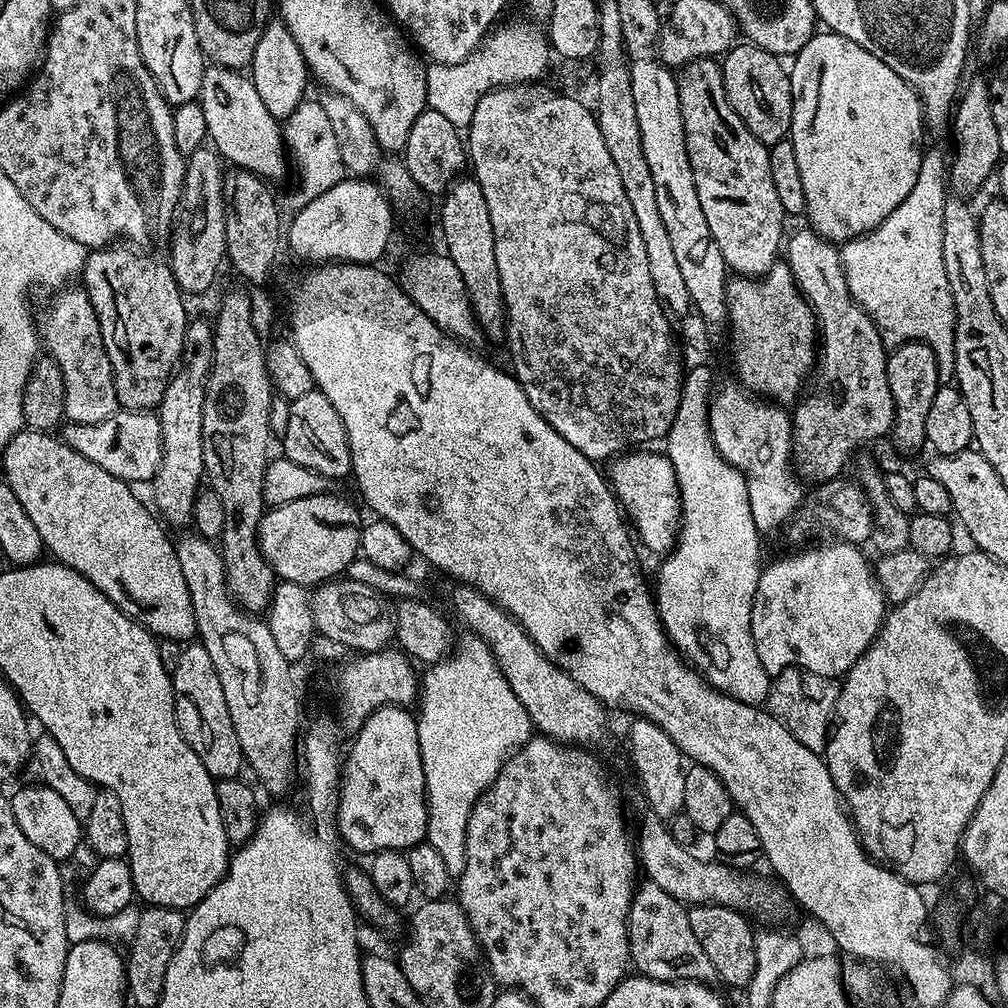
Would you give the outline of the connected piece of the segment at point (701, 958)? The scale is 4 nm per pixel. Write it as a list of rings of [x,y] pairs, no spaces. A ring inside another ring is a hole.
[[[645,879],[632,894],[628,915],[628,955],[631,967],[651,980],[697,980],[699,984],[709,986],[718,980],[714,962],[710,962],[706,950],[702,950],[702,942],[698,942],[694,935],[694,926],[690,926],[688,908],[666,894],[666,890],[654,886],[650,879]]]

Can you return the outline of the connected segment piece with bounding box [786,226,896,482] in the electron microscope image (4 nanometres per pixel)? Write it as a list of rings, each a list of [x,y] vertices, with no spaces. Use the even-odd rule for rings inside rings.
[[[803,226],[796,233],[789,235],[786,240],[786,263],[794,274],[796,285],[812,306],[816,313],[816,321],[819,330],[819,360],[814,369],[814,375],[810,380],[813,392],[805,391],[799,397],[792,418],[792,454],[794,468],[805,481],[835,480],[841,475],[840,472],[848,464],[848,455],[855,448],[870,440],[880,440],[887,437],[892,431],[892,424],[896,421],[896,407],[888,381],[888,357],[889,349],[884,339],[880,337],[878,326],[858,306],[858,302],[850,294],[846,284],[846,274],[840,261],[839,247],[825,236],[818,235],[811,227]]]

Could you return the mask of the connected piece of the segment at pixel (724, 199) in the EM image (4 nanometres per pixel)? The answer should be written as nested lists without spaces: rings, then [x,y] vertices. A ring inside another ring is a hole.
[[[703,58],[685,64],[679,69],[676,85],[678,102],[682,102],[682,122],[686,130],[690,170],[694,170],[694,186],[698,190],[698,202],[702,202],[706,226],[710,226],[710,234],[714,242],[718,242],[718,250],[725,265],[736,276],[762,276],[777,263],[779,256],[776,255],[779,252],[781,255],[782,241],[786,236],[786,213],[782,210],[782,202],[778,202],[777,192],[774,191],[774,178],[770,178],[769,145],[758,142],[758,138],[754,138],[754,134],[746,130],[746,122],[742,122],[738,114],[734,114],[734,106],[730,106],[726,98],[723,67],[715,59]]]

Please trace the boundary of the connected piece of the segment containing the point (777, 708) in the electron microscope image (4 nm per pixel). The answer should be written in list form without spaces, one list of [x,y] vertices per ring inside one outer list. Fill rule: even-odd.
[[[787,668],[771,677],[768,685],[767,711],[774,719],[782,722],[802,746],[823,753],[828,746],[828,737],[834,723],[836,699],[840,693],[841,681],[830,676],[819,676],[805,672],[802,668]]]

